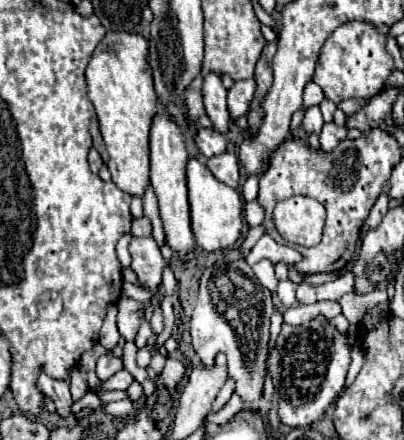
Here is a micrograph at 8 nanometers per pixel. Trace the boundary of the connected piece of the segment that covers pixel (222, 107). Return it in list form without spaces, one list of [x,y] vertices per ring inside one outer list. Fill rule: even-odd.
[[[212,74],[204,78],[204,106],[206,106],[206,114],[212,120],[214,128],[222,134],[226,134],[230,130],[230,112],[226,106],[226,88],[222,86],[220,76]]]

